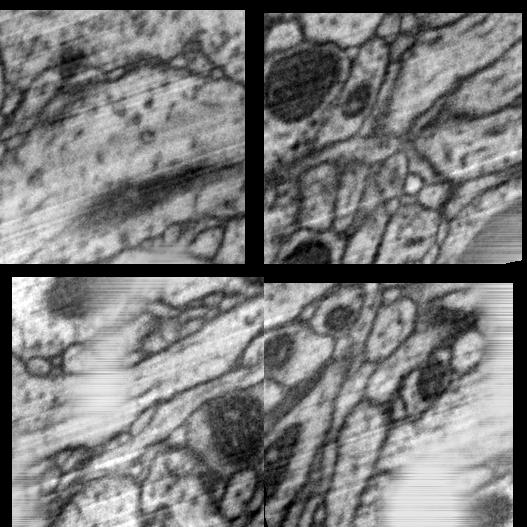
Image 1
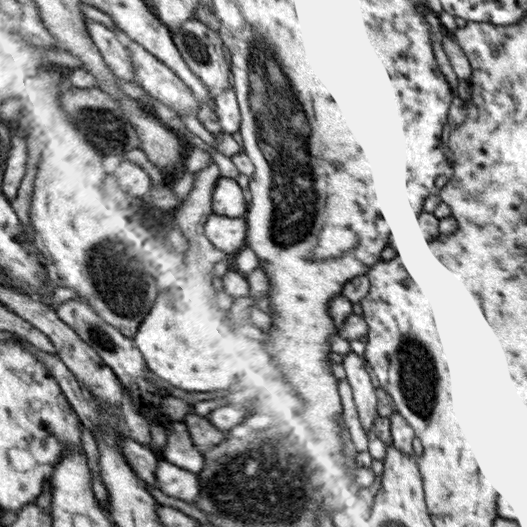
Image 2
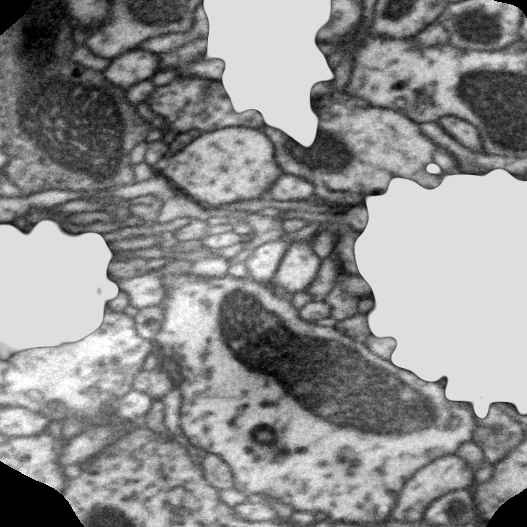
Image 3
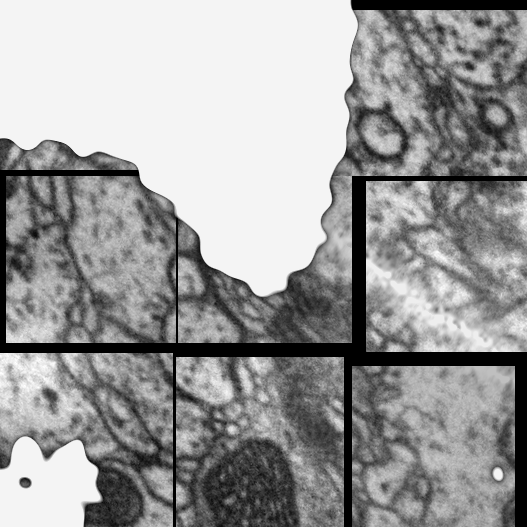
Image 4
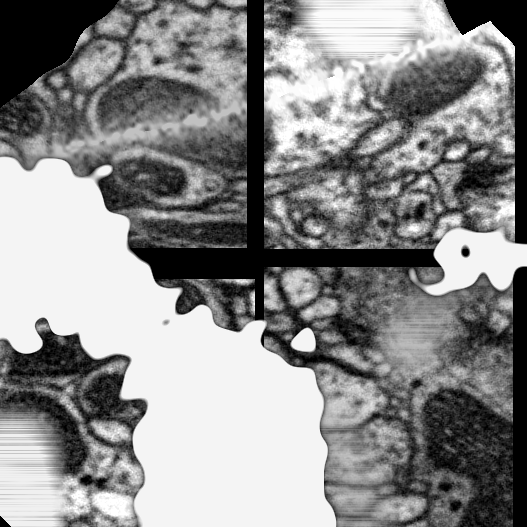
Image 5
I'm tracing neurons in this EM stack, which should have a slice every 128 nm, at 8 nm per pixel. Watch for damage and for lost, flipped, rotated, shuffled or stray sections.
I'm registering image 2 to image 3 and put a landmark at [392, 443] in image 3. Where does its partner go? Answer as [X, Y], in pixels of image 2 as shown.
[286, 25]

